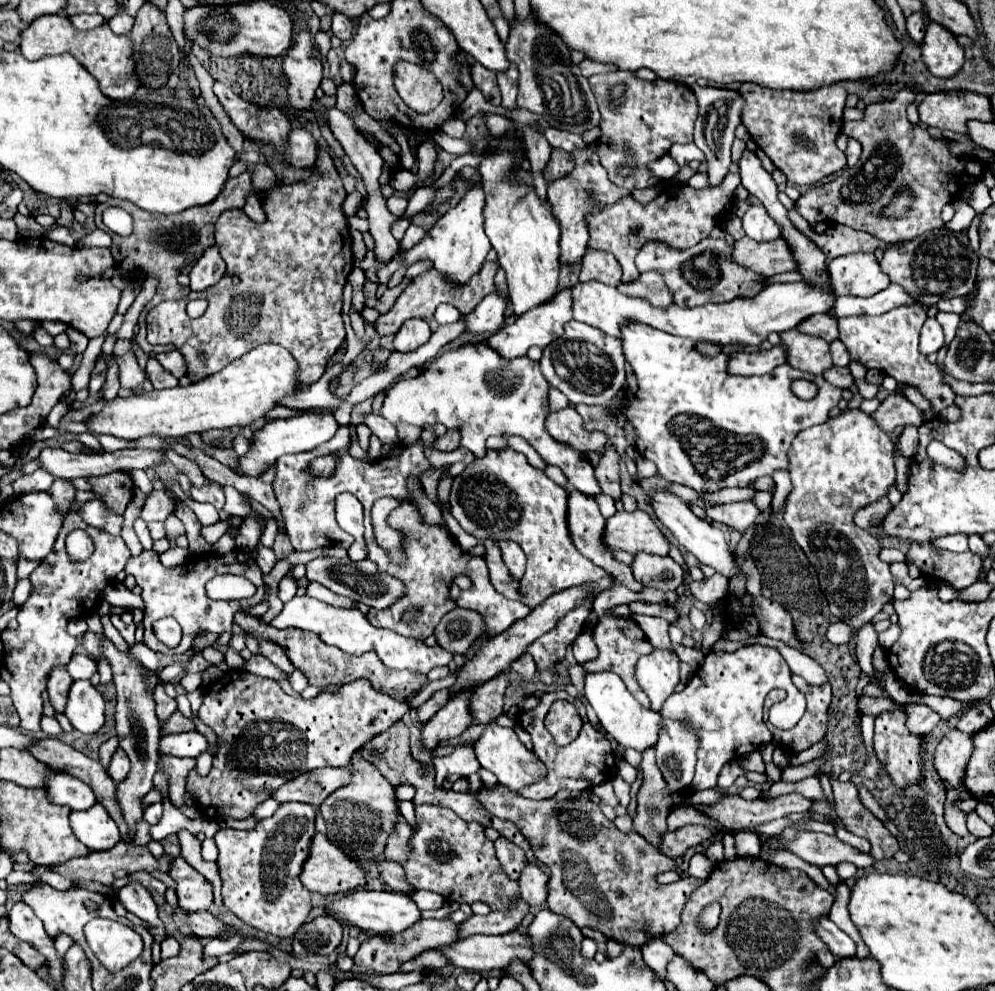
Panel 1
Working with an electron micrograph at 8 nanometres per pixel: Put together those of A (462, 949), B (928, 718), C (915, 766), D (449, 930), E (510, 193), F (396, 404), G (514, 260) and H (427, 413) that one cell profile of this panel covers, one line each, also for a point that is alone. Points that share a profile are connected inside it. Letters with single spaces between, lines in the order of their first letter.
A
B
C
D
E G
F H

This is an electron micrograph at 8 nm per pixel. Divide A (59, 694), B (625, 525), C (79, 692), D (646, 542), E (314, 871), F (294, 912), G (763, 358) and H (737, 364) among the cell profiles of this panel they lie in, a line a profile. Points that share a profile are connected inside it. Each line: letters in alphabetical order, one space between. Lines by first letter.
A
B D
C
E
F
G H

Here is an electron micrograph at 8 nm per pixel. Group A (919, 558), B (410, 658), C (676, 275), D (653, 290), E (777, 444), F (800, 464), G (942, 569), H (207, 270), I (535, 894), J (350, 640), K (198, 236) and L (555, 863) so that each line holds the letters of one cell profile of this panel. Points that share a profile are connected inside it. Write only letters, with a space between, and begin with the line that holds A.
A G
B J
C
D
E
F
H
I
K
L

